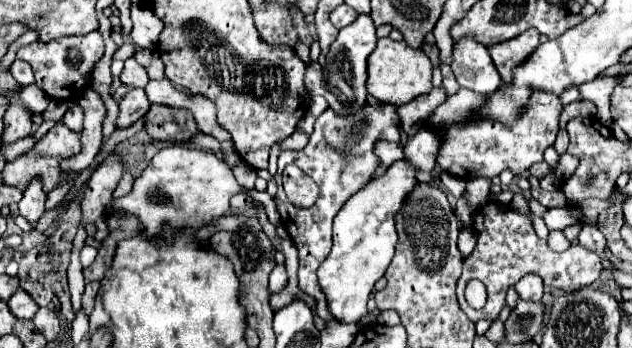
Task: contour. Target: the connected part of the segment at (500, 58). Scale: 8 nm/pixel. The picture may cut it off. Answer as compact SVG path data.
M535 28L523 32L515 40L509 40L507 44L495 44L495 48L489 48L489 54L493 58L493 64L497 66L501 78L505 82L513 80L513 70L523 64L539 46L539 32Z

